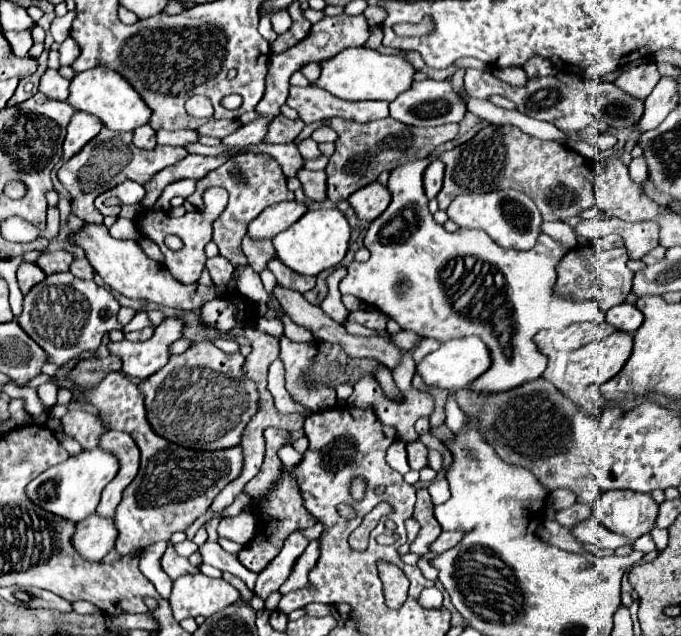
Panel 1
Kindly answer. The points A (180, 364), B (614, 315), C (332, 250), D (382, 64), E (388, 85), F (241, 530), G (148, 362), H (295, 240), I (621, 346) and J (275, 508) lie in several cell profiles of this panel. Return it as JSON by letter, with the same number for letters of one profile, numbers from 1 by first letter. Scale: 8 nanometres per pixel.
{"A":1,"B":2,"C":3,"D":4,"E":4,"F":5,"G":6,"H":3,"I":7,"J":8}

